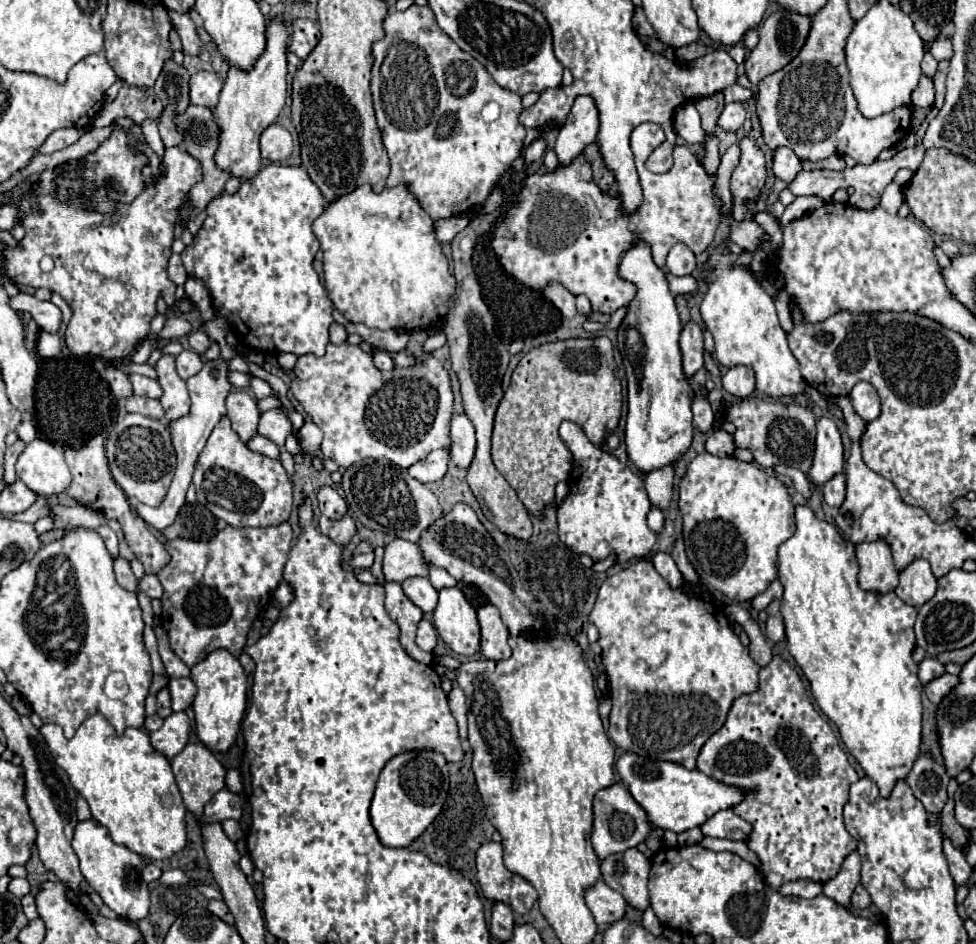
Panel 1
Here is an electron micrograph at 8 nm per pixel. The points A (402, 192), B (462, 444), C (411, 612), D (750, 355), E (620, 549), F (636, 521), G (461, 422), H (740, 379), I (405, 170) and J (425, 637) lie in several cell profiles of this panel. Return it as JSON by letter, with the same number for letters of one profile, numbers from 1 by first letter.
{"A":1,"B":2,"C":3,"D":4,"E":5,"F":5,"G":2,"H":6,"I":7,"J":8}

